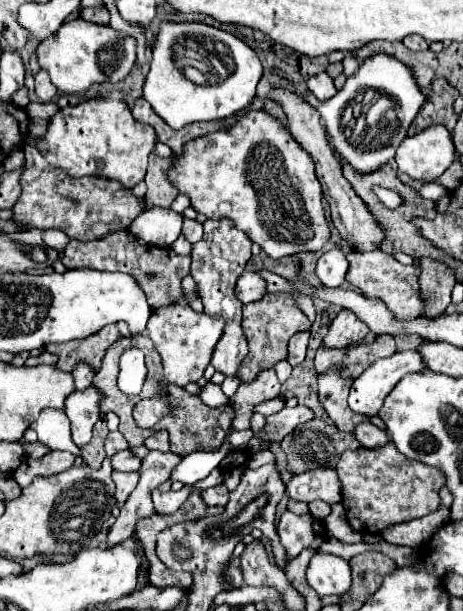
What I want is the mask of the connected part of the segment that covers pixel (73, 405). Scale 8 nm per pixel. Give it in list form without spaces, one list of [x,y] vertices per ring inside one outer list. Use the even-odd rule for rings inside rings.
[[[89,386],[85,392],[73,392],[65,400],[65,412],[71,420],[71,440],[83,448],[91,440],[91,430],[99,420],[99,400],[103,396]]]

